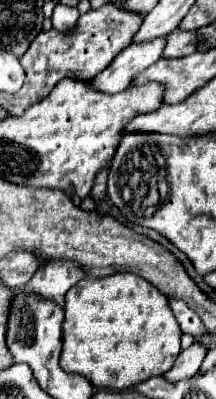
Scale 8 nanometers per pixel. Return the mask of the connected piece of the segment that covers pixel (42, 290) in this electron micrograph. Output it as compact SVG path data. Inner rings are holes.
M46 262L38 268L34 278L24 286L26 294L36 294L40 298L46 298L60 308L66 304L66 292L86 278L86 272L78 262Z

